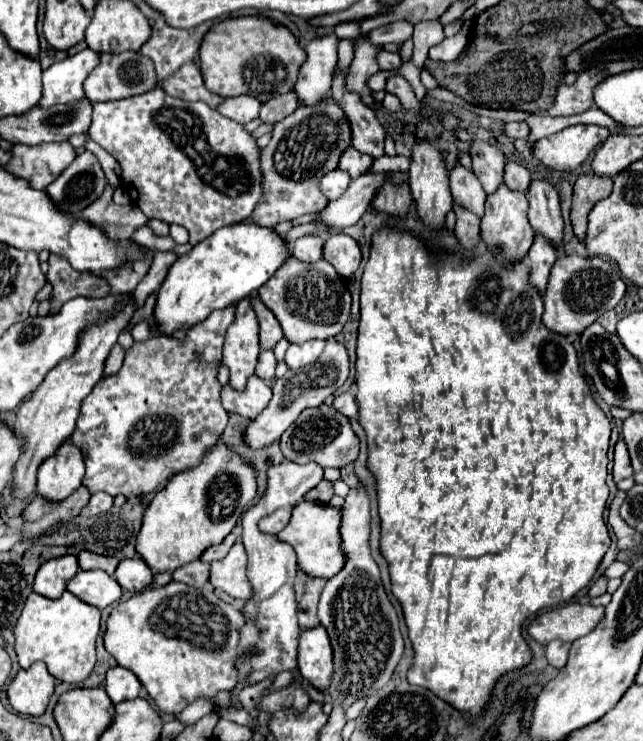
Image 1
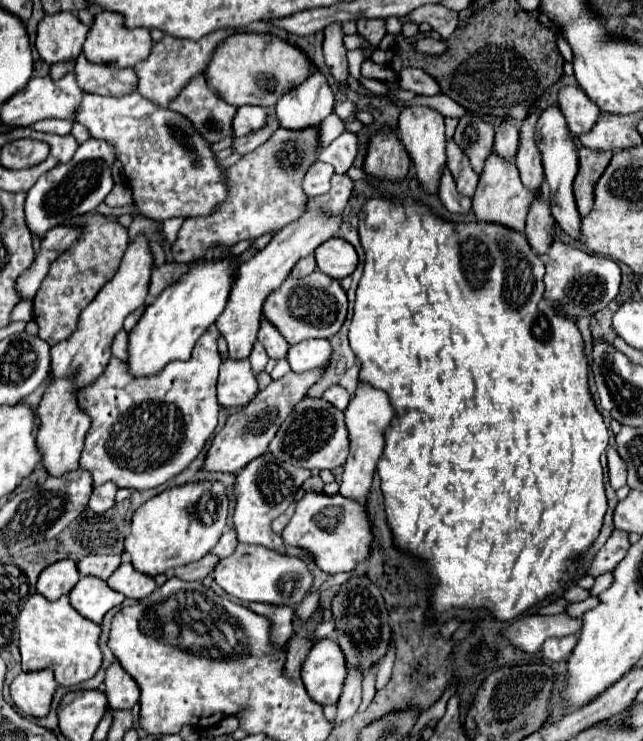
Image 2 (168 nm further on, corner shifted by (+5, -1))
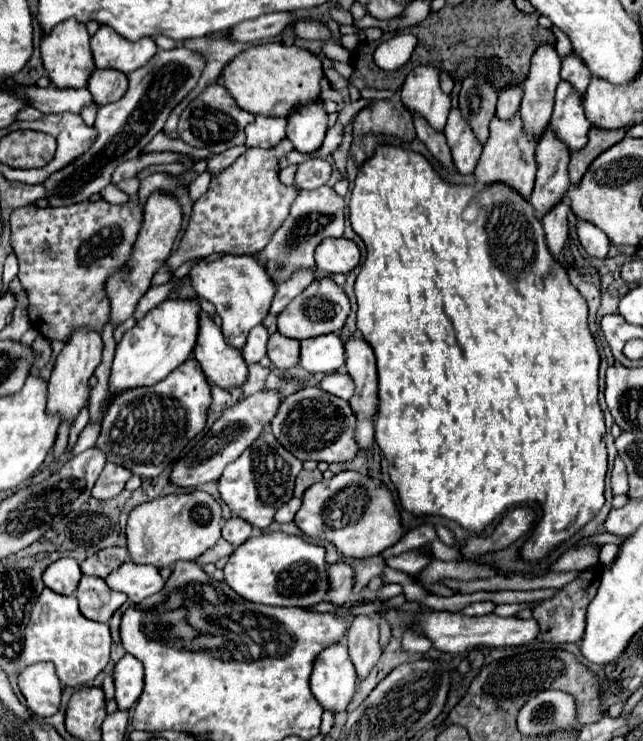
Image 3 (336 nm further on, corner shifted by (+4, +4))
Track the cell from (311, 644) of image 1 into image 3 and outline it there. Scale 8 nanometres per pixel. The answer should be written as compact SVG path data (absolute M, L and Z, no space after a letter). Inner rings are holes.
M334 644L316 656L310 688L324 710L344 712L356 690L356 680L348 648L344 644Z

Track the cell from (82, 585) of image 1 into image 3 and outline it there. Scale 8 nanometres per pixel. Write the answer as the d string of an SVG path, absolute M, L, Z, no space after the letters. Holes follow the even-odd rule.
M82 576L76 598L80 604L80 612L94 622L108 622L114 610L118 610L128 596L108 588L108 584L98 576Z

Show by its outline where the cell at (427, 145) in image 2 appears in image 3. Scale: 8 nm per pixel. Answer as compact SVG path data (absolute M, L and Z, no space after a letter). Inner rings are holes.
M434 66L414 68L402 86L402 104L420 114L436 132L442 132L450 112L450 98L440 90L440 70Z

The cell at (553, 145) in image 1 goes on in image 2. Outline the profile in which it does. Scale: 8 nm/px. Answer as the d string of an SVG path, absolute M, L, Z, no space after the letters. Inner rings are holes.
M563 85L557 95L559 107L565 113L565 117L571 117L571 131L575 135L585 133L595 125L599 117L599 107L587 97L587 93L577 85Z

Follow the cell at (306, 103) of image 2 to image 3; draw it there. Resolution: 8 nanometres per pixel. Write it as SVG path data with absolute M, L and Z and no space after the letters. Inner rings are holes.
M316 100L316 104L308 104L308 108L304 108L304 112L298 112L296 116L288 116L286 136L298 152L310 154L318 150L326 130L328 114L324 110L322 100Z

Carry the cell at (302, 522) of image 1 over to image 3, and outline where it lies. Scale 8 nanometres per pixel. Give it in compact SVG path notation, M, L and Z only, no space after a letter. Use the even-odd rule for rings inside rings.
M352 470L340 472L332 480L312 484L312 488L304 492L304 500L294 522L304 534L332 542L344 558L376 556L396 544L404 534L390 490L378 480Z

